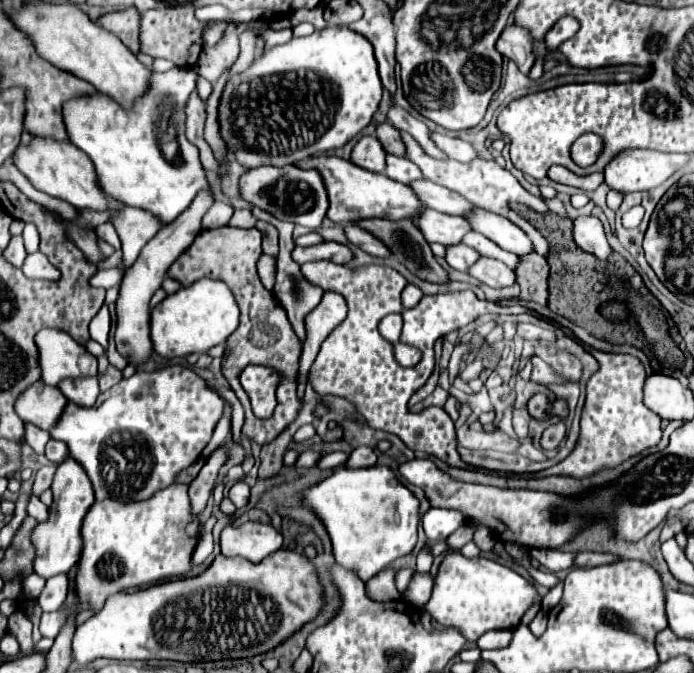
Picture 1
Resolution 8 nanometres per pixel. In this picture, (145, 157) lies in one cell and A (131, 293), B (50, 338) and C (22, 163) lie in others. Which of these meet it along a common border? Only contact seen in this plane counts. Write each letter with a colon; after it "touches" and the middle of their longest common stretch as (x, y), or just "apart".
A: touches (188, 208)
B: apart
C: touches (96, 173)

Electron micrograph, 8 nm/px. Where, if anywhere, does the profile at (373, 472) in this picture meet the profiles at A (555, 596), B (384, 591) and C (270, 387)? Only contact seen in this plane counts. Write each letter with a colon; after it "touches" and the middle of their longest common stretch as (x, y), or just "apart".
A: apart
B: touches (378, 572)
C: apart

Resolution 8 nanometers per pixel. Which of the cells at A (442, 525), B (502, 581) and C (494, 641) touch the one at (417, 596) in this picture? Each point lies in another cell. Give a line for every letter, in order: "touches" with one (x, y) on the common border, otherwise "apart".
A: apart
B: touches (430, 594)
C: apart

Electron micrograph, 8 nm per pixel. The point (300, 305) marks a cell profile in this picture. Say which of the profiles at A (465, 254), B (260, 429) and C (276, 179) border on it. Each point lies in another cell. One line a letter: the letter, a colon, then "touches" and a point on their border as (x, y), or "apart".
A: apart
B: touches (287, 317)
C: touches (272, 214)

